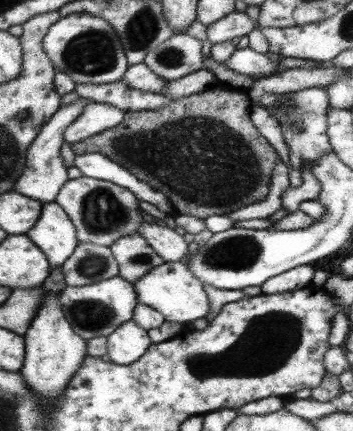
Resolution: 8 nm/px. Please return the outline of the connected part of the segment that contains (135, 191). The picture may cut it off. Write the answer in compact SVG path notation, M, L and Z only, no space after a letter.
M90 152L75 157L75 166L82 172L83 176L97 180L112 182L126 188L138 200L143 200L148 204L153 204L160 212L165 215L176 216L178 213L173 209L165 194L151 188L143 180L125 170L123 166L113 162L100 152Z

